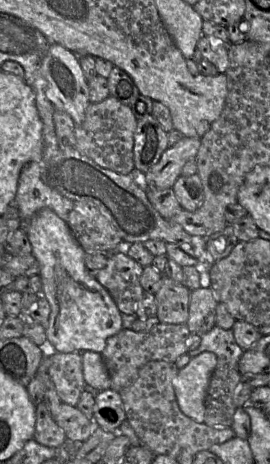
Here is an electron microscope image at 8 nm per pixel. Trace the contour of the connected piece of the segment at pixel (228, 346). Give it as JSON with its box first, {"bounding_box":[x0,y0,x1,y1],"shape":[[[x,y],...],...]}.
{"bounding_box":[187,325,244,365],"shape":[[[216,325],[200,337],[199,347],[187,352],[192,358],[203,352],[212,352],[217,356],[217,359],[225,358],[231,365],[238,365],[244,350],[235,341],[231,329],[222,329]]]}

